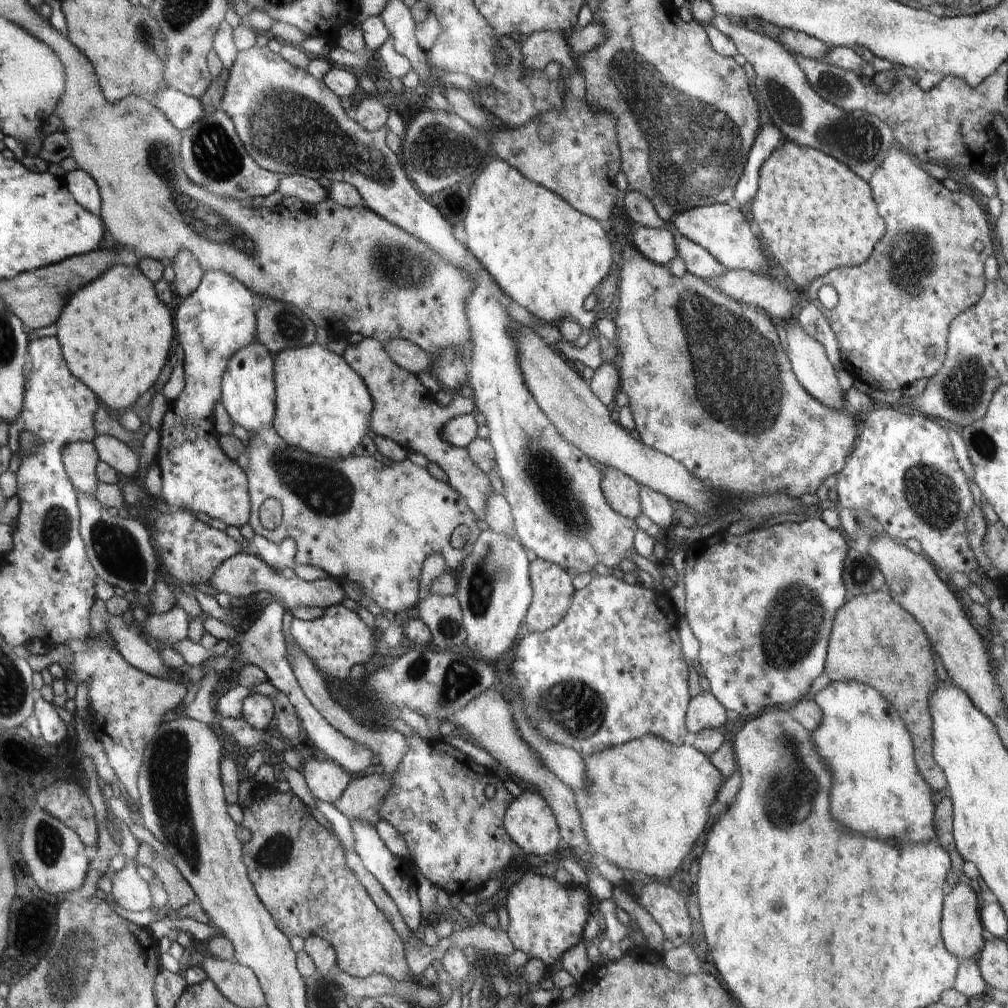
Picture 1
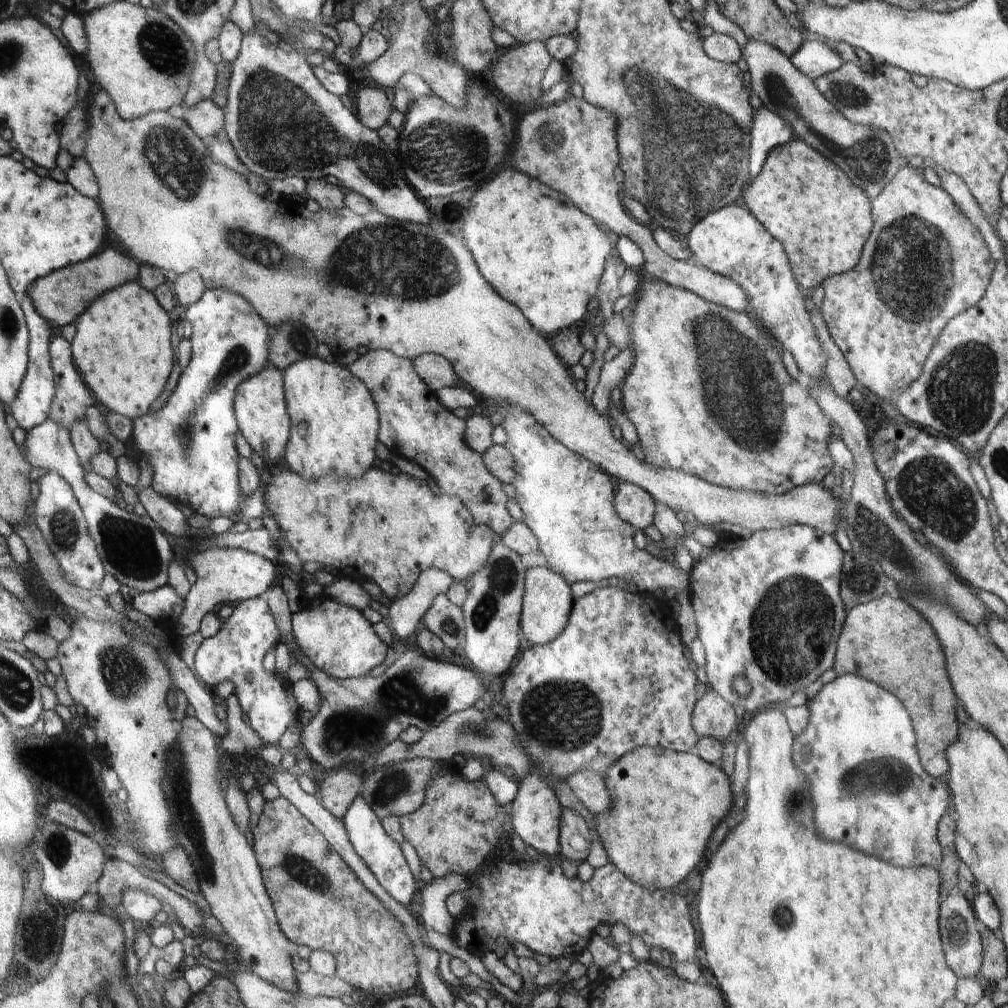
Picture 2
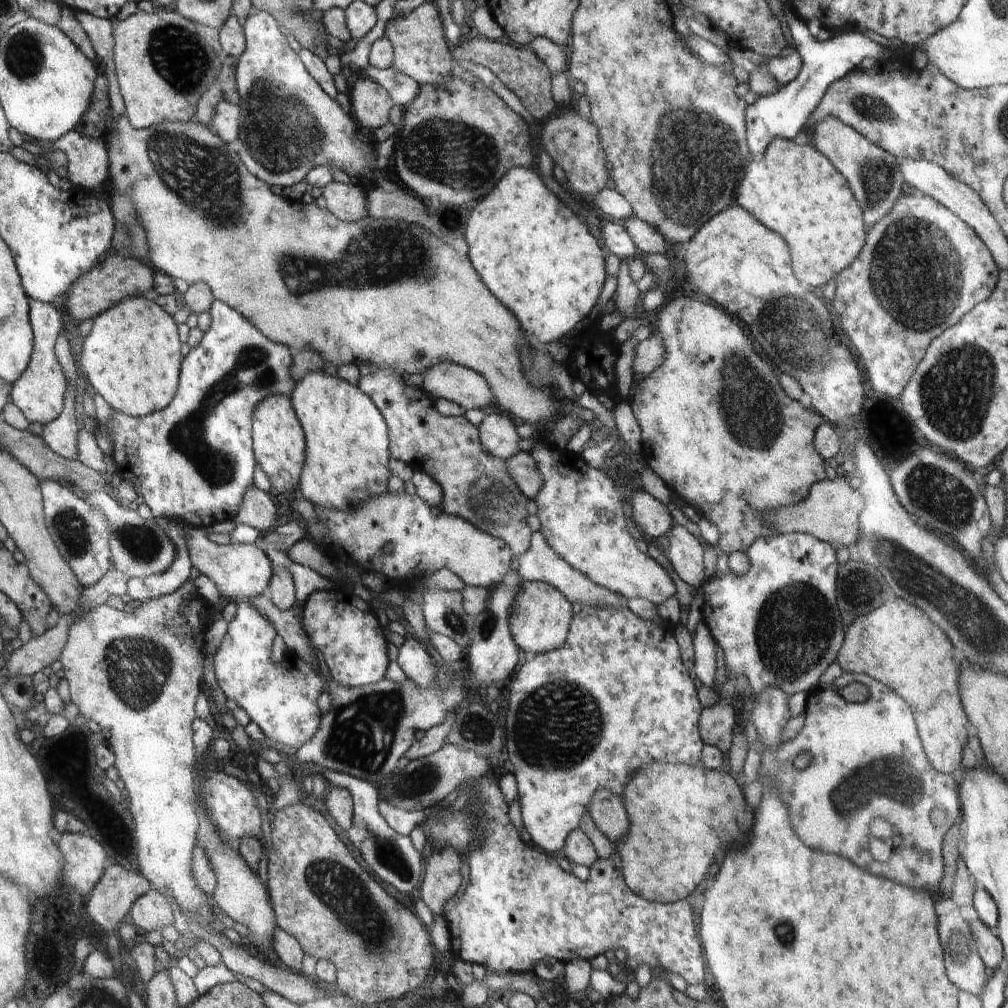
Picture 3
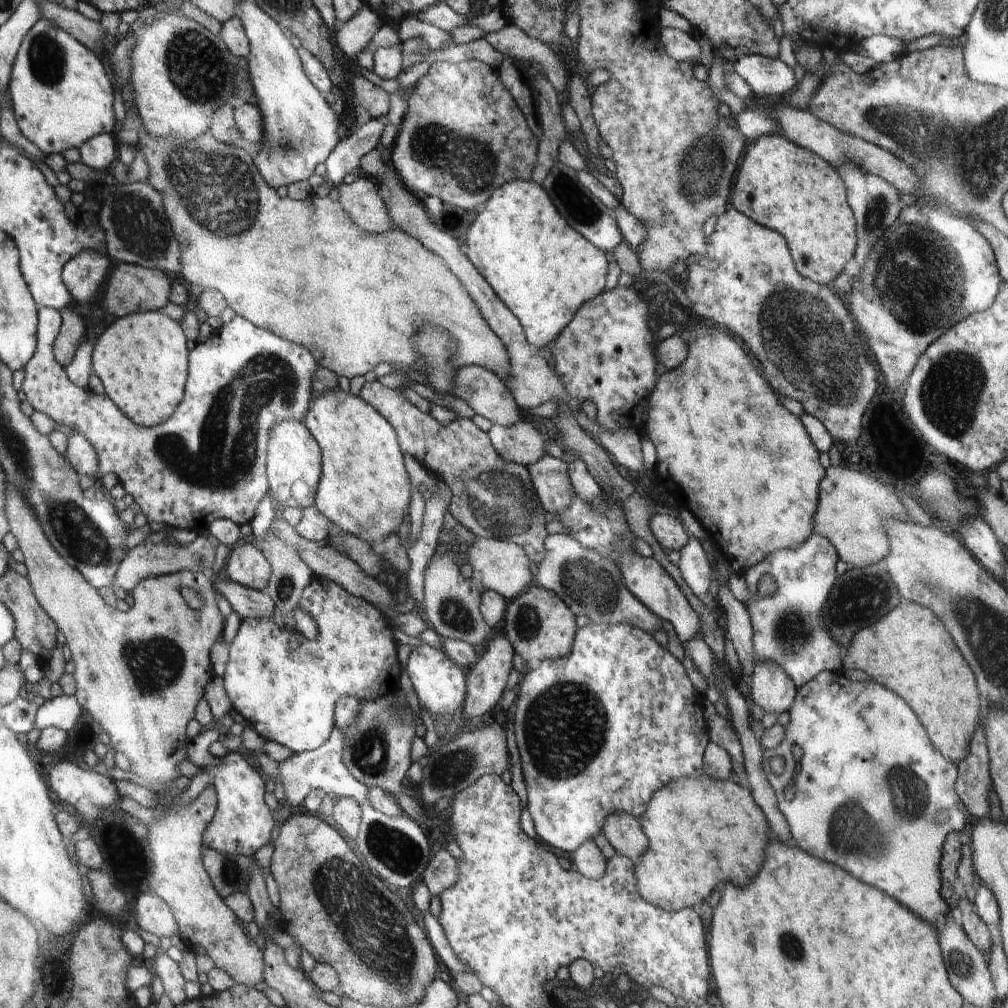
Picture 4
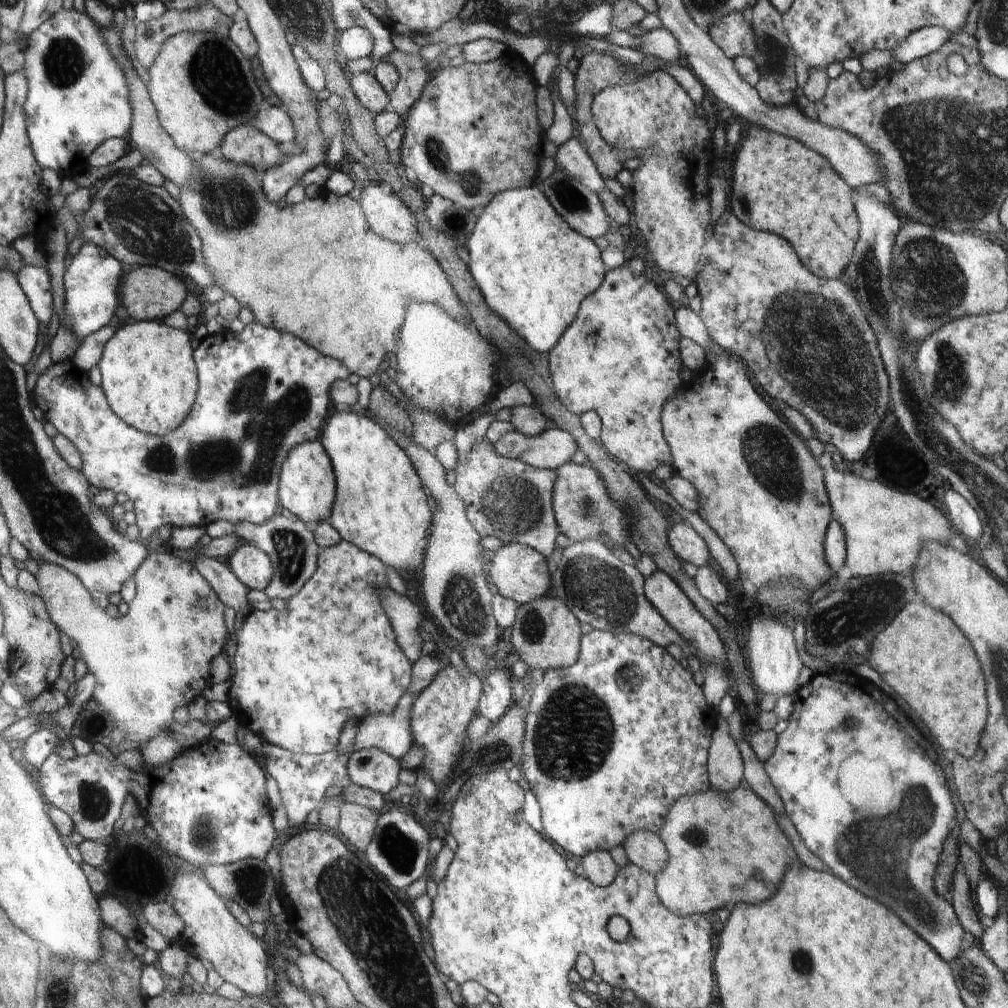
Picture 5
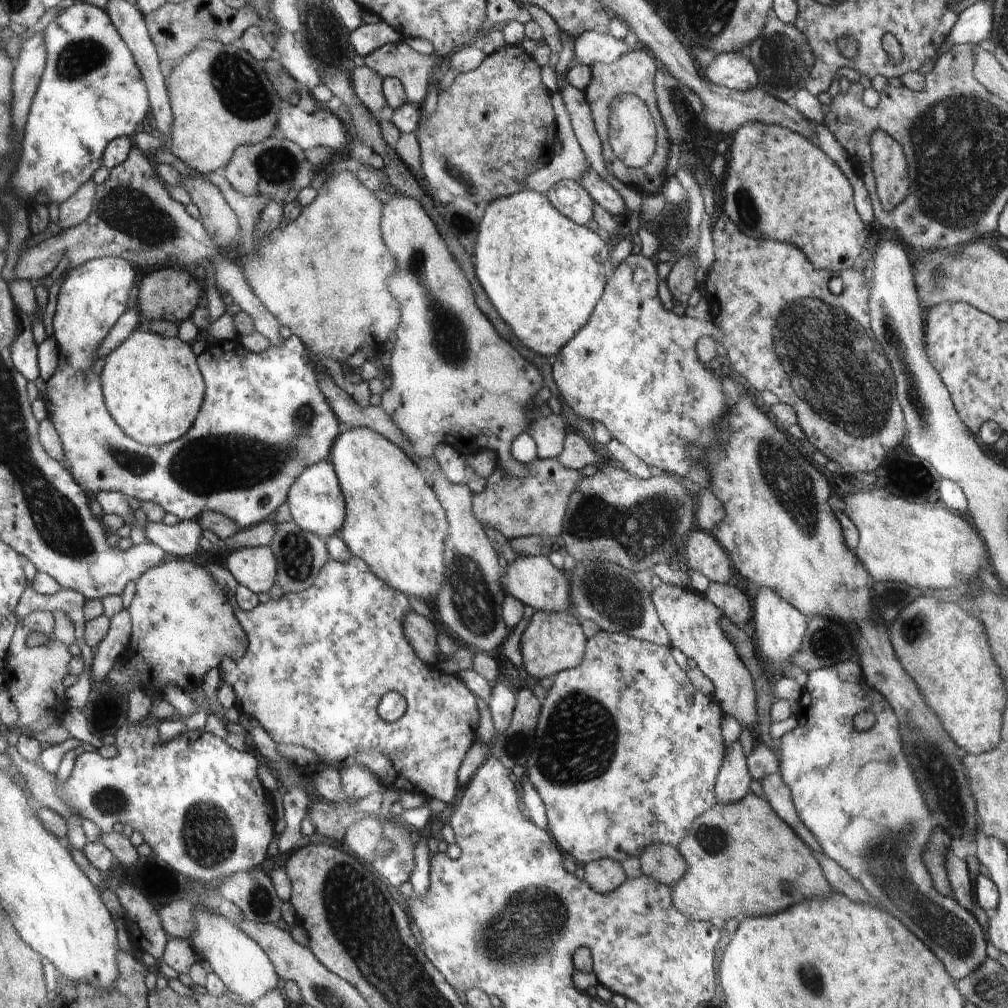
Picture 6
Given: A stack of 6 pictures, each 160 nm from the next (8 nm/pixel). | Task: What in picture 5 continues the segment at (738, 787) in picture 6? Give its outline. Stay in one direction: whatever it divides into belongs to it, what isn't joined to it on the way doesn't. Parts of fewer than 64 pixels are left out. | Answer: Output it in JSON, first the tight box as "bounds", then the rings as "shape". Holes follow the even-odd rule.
{"bounds":[707,716,743,791],"shape":[[[722,716],[712,737],[710,760],[707,762],[711,786],[718,791],[735,790],[743,779],[743,758],[738,745],[730,736],[728,723]]]}

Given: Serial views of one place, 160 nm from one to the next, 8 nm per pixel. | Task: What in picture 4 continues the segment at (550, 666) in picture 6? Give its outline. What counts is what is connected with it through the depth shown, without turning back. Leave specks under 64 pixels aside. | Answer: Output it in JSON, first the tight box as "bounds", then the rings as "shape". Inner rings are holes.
{"bounds":[501,584,577,662],"shape":[[[539,584],[528,587],[524,594],[508,602],[501,630],[526,662],[566,658],[574,648],[577,633],[574,614],[567,603]]]}

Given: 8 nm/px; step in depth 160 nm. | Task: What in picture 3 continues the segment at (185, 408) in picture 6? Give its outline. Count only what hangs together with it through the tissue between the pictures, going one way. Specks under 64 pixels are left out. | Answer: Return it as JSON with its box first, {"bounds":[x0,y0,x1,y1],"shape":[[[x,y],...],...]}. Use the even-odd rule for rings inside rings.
{"bounds":[79,298,182,417],"shape":[[[126,298],[120,302],[120,306],[114,306],[108,310],[108,314],[100,314],[100,318],[94,320],[94,328],[82,346],[79,363],[89,383],[108,400],[112,410],[122,411],[131,417],[145,417],[146,414],[164,410],[172,402],[178,386],[180,360],[182,354],[176,322],[158,304],[146,298]]]}

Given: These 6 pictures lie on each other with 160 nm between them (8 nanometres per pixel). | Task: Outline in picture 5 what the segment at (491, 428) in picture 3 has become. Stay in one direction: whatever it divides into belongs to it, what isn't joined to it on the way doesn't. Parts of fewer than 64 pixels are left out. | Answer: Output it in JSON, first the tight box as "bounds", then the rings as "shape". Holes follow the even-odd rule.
{"bounds":[493,427,578,471],"shape":[[[556,427],[546,429],[535,437],[527,437],[518,431],[509,432],[493,444],[496,454],[504,458],[517,458],[530,466],[555,471],[570,462],[578,450],[576,439]]]}

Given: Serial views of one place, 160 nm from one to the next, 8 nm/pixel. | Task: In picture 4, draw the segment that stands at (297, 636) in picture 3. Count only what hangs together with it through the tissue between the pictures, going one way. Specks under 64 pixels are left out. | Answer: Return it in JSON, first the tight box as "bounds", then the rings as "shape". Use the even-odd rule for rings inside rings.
{"bounds":[213,576,275,620],"shape":[[[219,576],[213,585],[216,586],[217,592],[228,600],[232,610],[240,616],[241,620],[250,617],[273,618],[275,604],[266,592],[242,586],[228,578],[224,580]]]}

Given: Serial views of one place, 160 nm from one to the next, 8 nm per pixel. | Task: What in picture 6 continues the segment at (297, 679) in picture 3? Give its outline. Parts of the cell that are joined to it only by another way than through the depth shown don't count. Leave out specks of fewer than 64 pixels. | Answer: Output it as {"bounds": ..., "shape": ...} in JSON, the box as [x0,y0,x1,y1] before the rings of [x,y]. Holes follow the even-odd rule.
{"bounds":[221,557,478,802],"shape":[[[352,557],[347,563],[339,563],[329,558],[329,561],[320,569],[314,584],[299,593],[283,593],[278,599],[269,599],[266,603],[259,603],[255,608],[249,611],[235,608],[235,617],[243,629],[247,631],[247,648],[244,656],[239,659],[226,658],[221,666],[222,683],[226,683],[236,694],[236,710],[240,712],[248,712],[250,716],[254,716],[260,724],[264,724],[266,732],[270,734],[270,738],[274,738],[278,744],[294,744],[294,746],[308,746],[314,754],[320,756],[320,760],[324,760],[328,766],[340,768],[342,766],[366,766],[368,770],[372,770],[372,774],[376,774],[376,778],[380,778],[380,782],[384,784],[384,789],[392,790],[392,792],[413,794],[424,794],[428,798],[438,798],[442,802],[452,802],[458,790],[456,784],[456,772],[468,752],[468,748],[472,746],[474,738],[476,738],[476,728],[478,728],[478,708],[476,708],[476,696],[470,692],[462,682],[458,674],[445,673],[437,668],[437,666],[427,665],[417,656],[412,646],[408,644],[404,630],[402,630],[402,620],[405,620],[409,613],[415,612],[405,594],[389,587],[382,579],[378,578],[371,568],[358,557]],[[388,690],[396,690],[398,694],[404,696],[408,708],[406,712],[396,722],[384,722],[376,708],[380,698],[388,692]]]}

